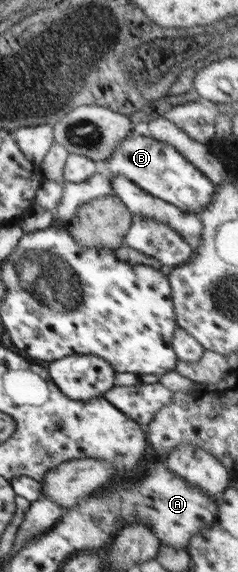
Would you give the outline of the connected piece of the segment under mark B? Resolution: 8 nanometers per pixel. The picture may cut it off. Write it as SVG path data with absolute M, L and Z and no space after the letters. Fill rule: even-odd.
M130 133L128 137L124 137L116 145L114 153L106 159L106 166L112 175L126 176L144 192L173 204L187 213L198 214L202 211L202 207L206 207L216 195L216 185L186 159L174 145L150 136L137 136Z

